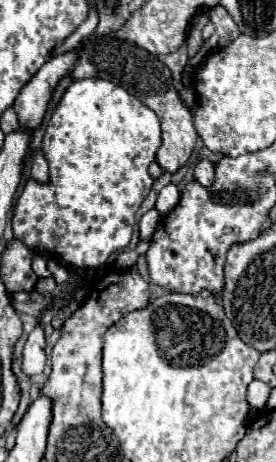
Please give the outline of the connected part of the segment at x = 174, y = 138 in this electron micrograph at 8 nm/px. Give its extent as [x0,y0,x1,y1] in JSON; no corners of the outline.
[70,37,198,173]

